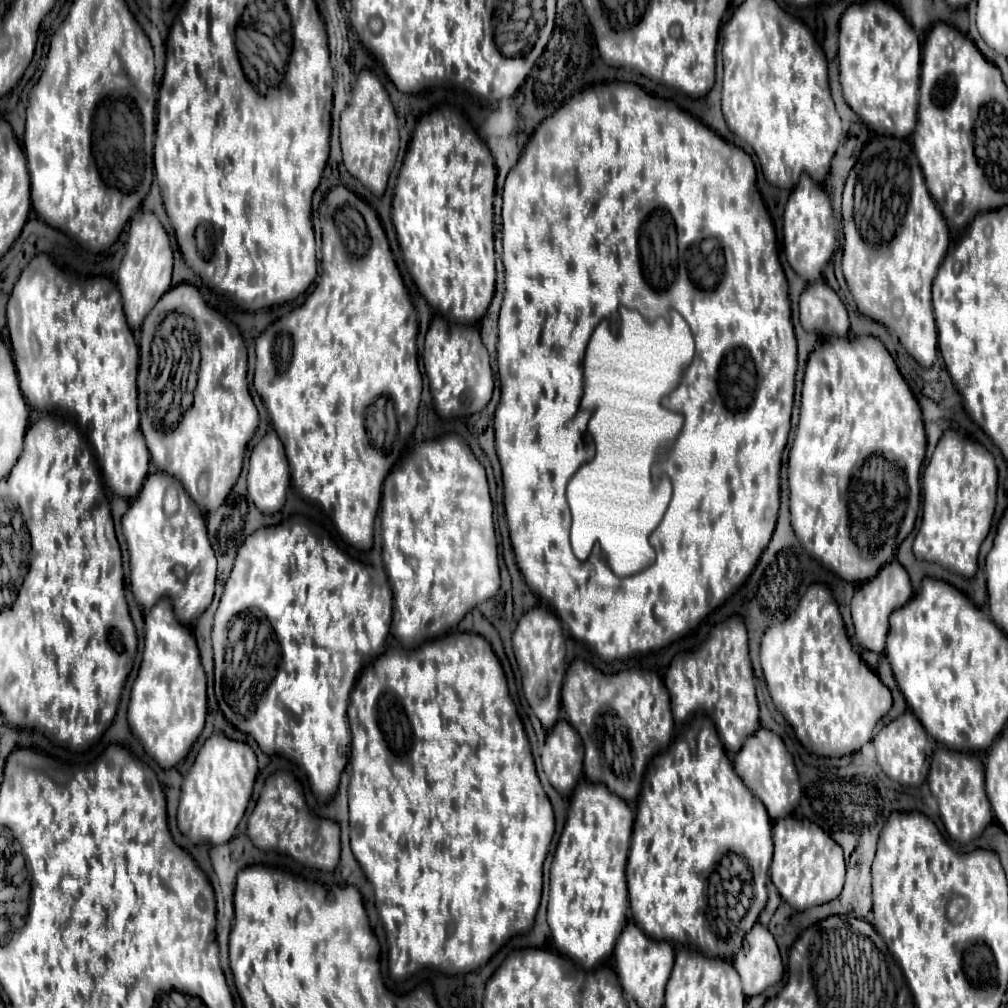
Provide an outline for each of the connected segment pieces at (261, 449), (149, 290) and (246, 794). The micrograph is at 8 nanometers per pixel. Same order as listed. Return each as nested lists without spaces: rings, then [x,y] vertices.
[[[270,428],[268,434],[254,446],[248,464],[248,496],[254,506],[264,514],[276,514],[286,502],[286,492],[290,486],[290,466],[284,454],[284,446],[276,432]]]
[[[140,212],[132,222],[128,230],[128,244],[126,244],[126,256],[118,270],[118,288],[124,302],[126,322],[130,324],[130,330],[138,336],[142,322],[150,308],[170,290],[172,280],[172,248],[170,238],[166,230],[162,228],[160,220],[152,212]]]
[[[224,734],[210,736],[200,748],[196,762],[182,782],[182,796],[178,806],[180,832],[194,844],[208,842],[212,846],[218,846],[230,842],[250,802],[256,774],[256,754],[248,744],[234,742]]]

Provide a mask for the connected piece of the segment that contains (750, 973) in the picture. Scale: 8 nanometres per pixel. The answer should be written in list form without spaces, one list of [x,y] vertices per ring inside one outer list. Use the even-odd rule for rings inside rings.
[[[760,922],[746,934],[740,952],[734,956],[734,968],[742,978],[744,994],[748,998],[762,994],[782,980],[784,966],[776,940]]]

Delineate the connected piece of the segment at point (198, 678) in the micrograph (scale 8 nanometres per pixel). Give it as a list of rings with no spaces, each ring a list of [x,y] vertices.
[[[162,598],[146,614],[146,646],[144,646],[138,676],[132,684],[130,704],[128,704],[130,730],[140,740],[146,754],[152,756],[160,768],[168,770],[186,758],[186,754],[190,752],[192,744],[196,742],[196,738],[200,736],[200,732],[204,728],[204,718],[206,718],[206,676],[204,676],[204,670],[200,664],[196,640],[186,626],[178,624],[168,598]]]

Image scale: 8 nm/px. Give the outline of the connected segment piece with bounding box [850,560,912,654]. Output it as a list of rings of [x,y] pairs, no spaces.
[[[894,560],[890,564],[886,564],[876,578],[868,580],[866,584],[862,584],[854,598],[852,598],[852,620],[854,620],[854,628],[856,628],[856,636],[854,642],[858,648],[862,650],[870,650],[870,652],[884,652],[886,646],[886,634],[888,634],[888,616],[896,610],[902,608],[908,600],[912,598],[912,584],[908,578],[908,572]]]

